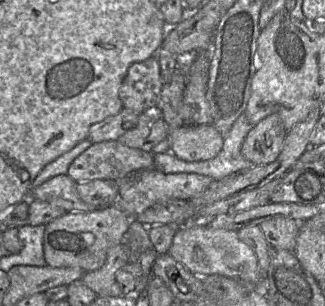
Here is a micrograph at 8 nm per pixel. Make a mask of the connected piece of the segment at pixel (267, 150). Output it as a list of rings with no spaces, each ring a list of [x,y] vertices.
[[[271,114],[251,128],[242,144],[241,154],[255,165],[270,164],[280,154],[286,134],[280,117]]]

